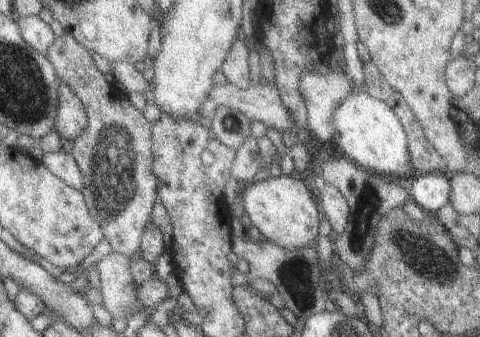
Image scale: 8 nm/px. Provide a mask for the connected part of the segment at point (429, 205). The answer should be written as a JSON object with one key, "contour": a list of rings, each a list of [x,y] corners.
{"contour":[[[413,174],[407,182],[407,190],[411,200],[419,204],[421,210],[435,214],[441,206],[449,202],[451,194],[451,178],[449,174]]]}

